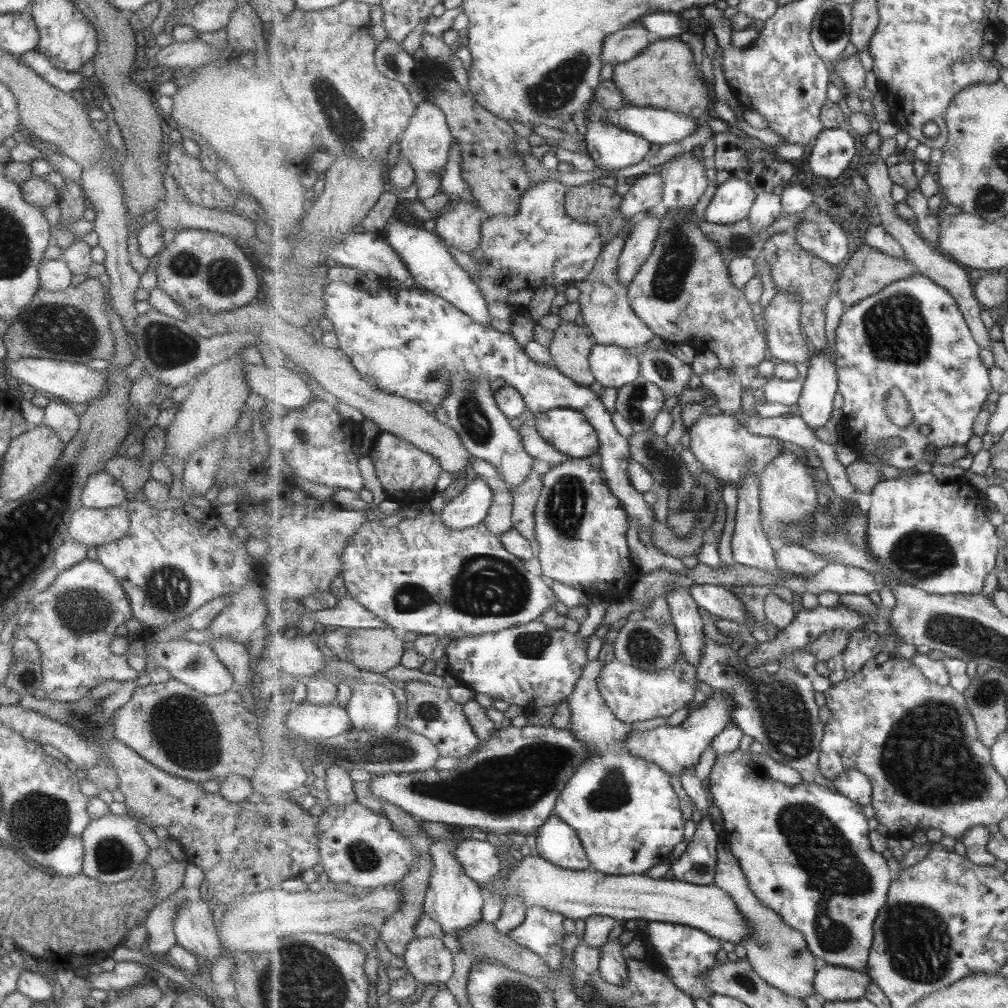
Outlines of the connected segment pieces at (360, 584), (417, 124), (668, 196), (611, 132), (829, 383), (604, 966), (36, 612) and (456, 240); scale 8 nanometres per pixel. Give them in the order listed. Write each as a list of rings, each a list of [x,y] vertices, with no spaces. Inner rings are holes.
[[[433,513],[420,514],[412,519],[402,519],[399,524],[393,527],[385,527],[379,520],[368,520],[357,534],[349,539],[349,547],[343,553],[343,580],[347,588],[347,593],[357,602],[360,602],[367,610],[370,610],[379,616],[380,619],[399,634],[401,632],[416,632],[420,635],[437,635],[440,638],[449,638],[450,640],[459,640],[468,636],[481,636],[491,632],[499,632],[504,628],[519,626],[520,624],[529,624],[534,620],[541,620],[550,608],[557,604],[557,596],[551,588],[548,579],[543,575],[532,574],[527,570],[523,559],[511,555],[506,550],[503,541],[498,535],[495,535],[487,528],[485,524],[477,527],[467,528],[465,530],[451,530],[445,525],[442,515],[433,515]]]
[[[424,100],[411,119],[408,129],[402,134],[400,152],[402,157],[412,166],[416,174],[417,200],[427,200],[439,194],[442,190],[442,178],[450,159],[450,152],[455,143],[454,135],[443,109],[439,108],[434,101]]]
[[[681,153],[662,166],[664,178],[664,204],[667,211],[695,206],[701,202],[701,196],[709,188],[709,178],[705,170],[709,164],[701,165],[696,155]]]
[[[589,120],[587,152],[602,170],[623,170],[645,160],[655,146],[637,133],[604,120]]]
[[[827,350],[814,352],[809,365],[803,394],[798,403],[799,414],[812,429],[821,428],[829,422],[835,394],[840,392],[839,373],[836,361],[831,360]]]
[[[618,939],[602,947],[600,972],[602,978],[609,984],[626,986],[630,982],[629,958],[625,955],[625,948],[623,947]]]
[[[85,558],[58,572],[43,591],[34,592],[18,613],[17,628],[20,635],[37,645],[42,672],[40,688],[44,690],[45,698],[55,702],[73,702],[88,696],[92,688],[106,680],[135,681],[139,672],[129,667],[128,655],[115,655],[109,651],[113,631],[130,616],[130,605],[118,580],[98,560]]]
[[[459,199],[452,209],[436,219],[435,232],[455,248],[471,254],[479,250],[485,218],[480,207],[467,199]]]

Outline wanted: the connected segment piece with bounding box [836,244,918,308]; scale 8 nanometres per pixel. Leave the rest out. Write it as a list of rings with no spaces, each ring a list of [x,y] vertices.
[[[867,244],[858,246],[844,267],[842,276],[836,287],[837,296],[843,300],[845,308],[851,308],[861,301],[875,296],[883,289],[899,280],[905,280],[916,275],[918,270],[905,258],[895,258]]]

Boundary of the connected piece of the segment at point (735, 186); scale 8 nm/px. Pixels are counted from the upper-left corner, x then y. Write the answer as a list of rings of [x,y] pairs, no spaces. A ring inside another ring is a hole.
[[[729,179],[717,186],[705,219],[713,224],[737,224],[750,216],[758,195],[746,180]]]

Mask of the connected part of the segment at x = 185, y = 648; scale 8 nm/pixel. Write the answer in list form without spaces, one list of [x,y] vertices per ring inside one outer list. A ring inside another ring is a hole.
[[[181,637],[167,642],[153,642],[150,656],[146,658],[149,665],[165,668],[171,679],[181,681],[204,695],[221,694],[231,689],[234,684],[231,673],[221,664],[207,642],[197,644]]]

